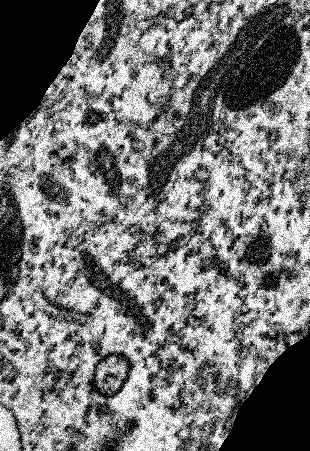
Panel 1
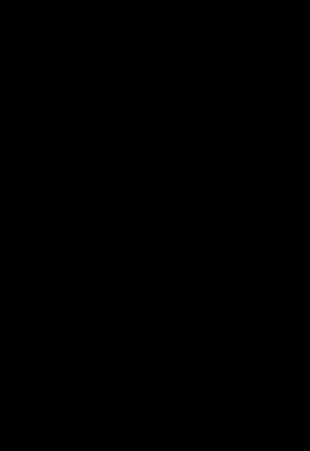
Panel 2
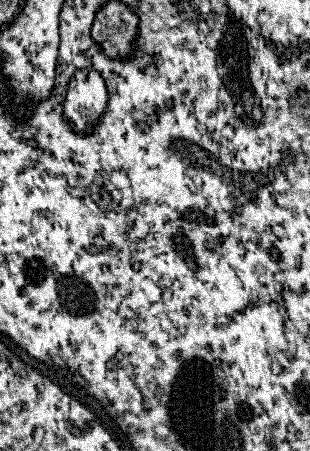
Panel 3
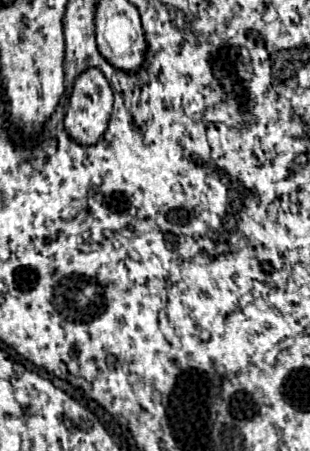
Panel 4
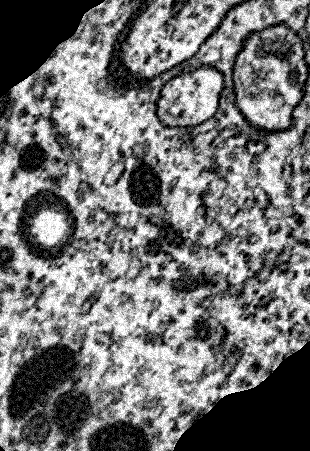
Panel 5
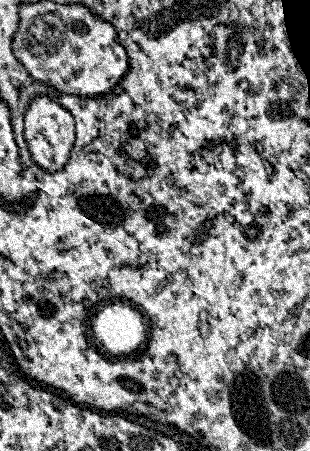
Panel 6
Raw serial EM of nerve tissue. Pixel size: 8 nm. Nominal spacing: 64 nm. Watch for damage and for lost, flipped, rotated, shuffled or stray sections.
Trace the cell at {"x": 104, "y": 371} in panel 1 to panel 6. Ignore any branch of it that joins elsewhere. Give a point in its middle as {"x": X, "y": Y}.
{"x": 50, "y": 131}

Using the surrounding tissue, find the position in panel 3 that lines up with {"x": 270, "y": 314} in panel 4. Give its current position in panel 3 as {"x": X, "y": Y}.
{"x": 276, "y": 309}

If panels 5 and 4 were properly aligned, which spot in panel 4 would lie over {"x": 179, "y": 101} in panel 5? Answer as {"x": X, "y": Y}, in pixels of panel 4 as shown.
{"x": 83, "y": 126}

